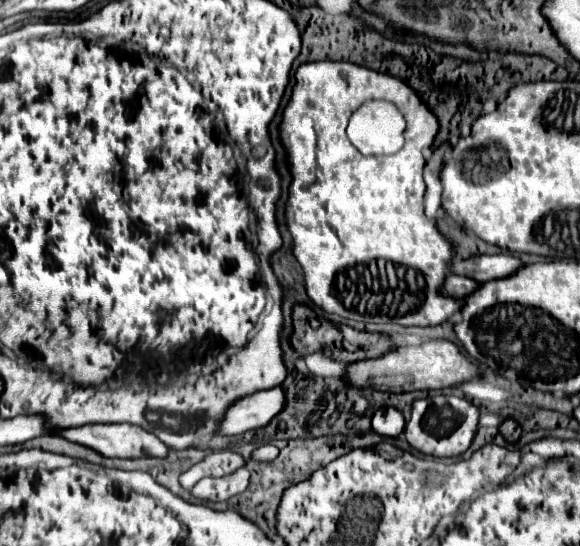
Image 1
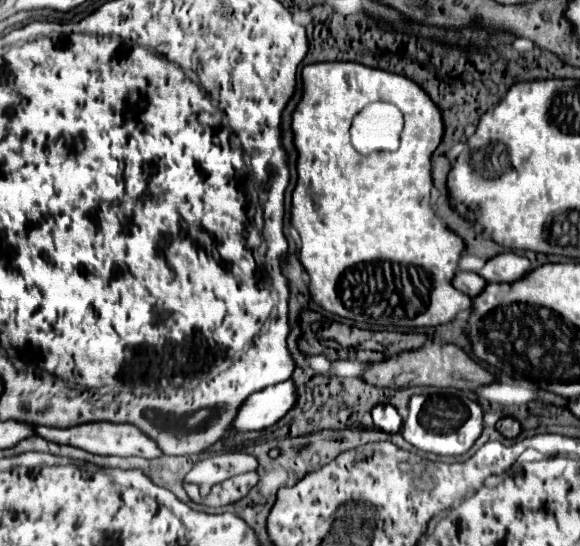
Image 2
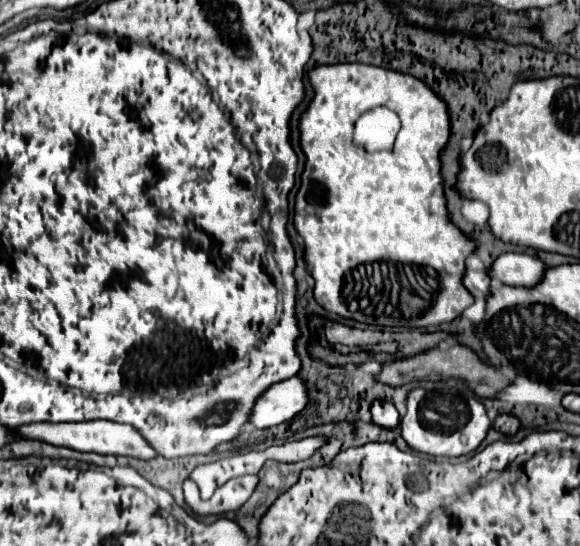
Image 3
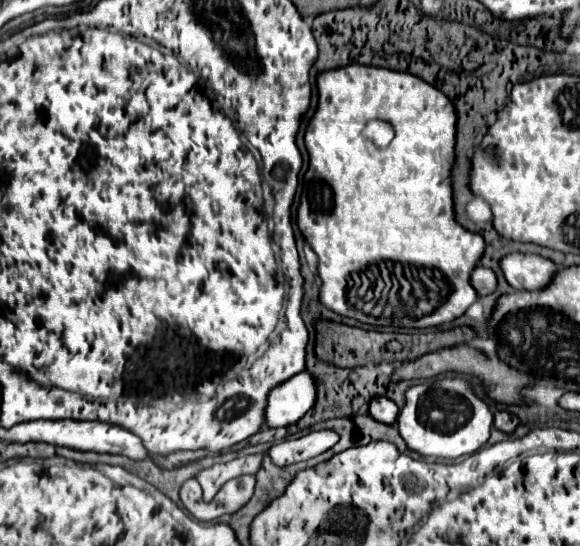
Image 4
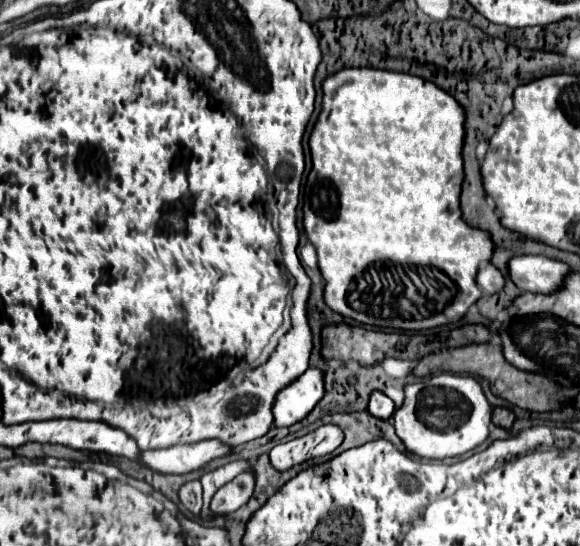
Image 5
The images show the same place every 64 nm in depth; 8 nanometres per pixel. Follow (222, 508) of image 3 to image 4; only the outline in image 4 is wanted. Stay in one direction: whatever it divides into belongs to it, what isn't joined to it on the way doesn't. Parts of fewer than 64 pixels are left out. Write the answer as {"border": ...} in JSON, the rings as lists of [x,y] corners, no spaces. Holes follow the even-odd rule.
{"border":[[[186,480],[184,486],[180,488],[180,500],[182,504],[188,508],[188,512],[196,518],[196,520],[202,520],[202,522],[208,522],[208,520],[216,520],[220,516],[224,516],[222,512],[210,512],[206,510],[208,504],[204,504],[202,500],[202,492],[200,492],[200,484],[198,480]]]}

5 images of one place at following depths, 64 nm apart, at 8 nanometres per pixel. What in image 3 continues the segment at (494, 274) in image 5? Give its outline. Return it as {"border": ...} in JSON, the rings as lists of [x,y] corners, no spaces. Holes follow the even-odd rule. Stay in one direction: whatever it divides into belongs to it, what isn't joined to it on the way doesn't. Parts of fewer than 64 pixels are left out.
{"border":[[[466,270],[464,286],[472,292],[474,298],[486,298],[490,294],[492,278],[486,270]]]}

